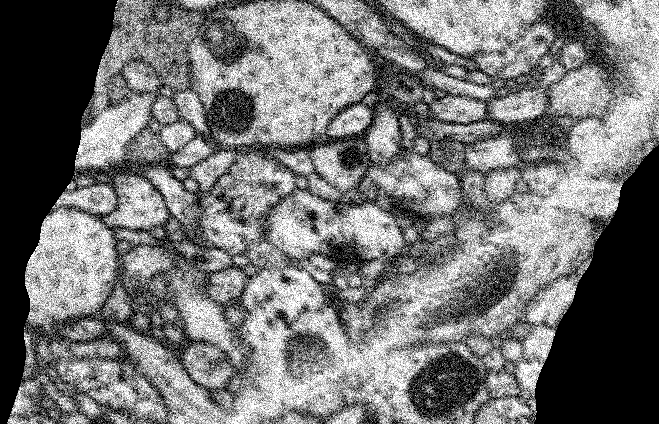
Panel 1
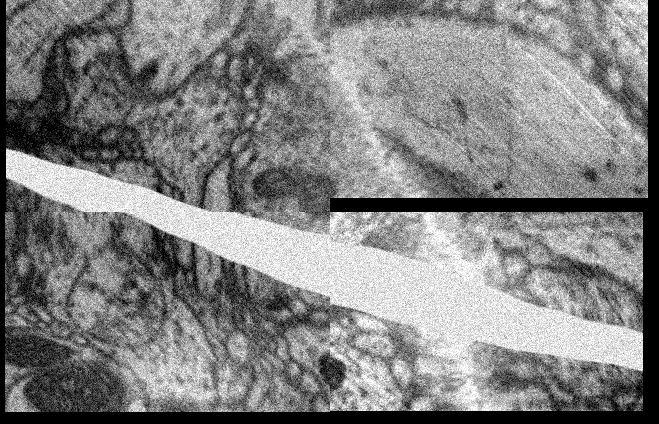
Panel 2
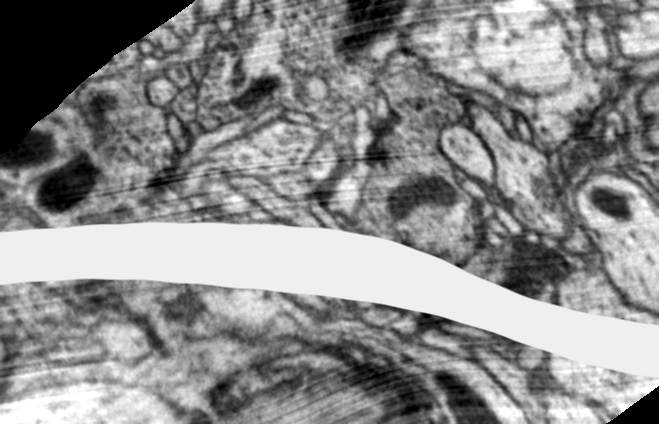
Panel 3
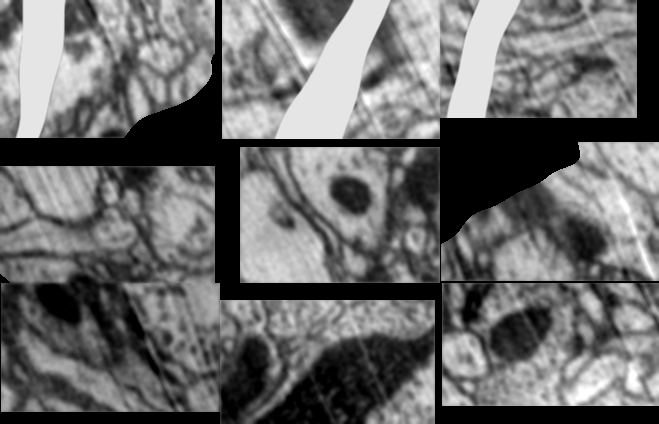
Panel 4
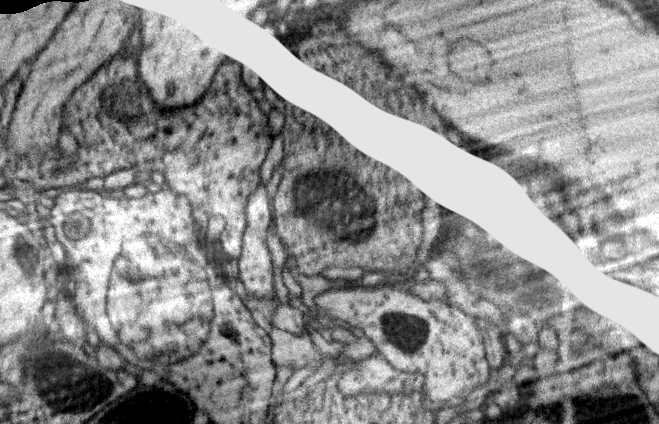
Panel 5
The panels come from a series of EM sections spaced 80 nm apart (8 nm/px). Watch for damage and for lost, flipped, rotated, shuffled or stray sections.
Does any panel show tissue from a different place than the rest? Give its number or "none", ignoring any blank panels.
1

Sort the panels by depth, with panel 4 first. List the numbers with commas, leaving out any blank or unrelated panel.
4, 3, 2, 5

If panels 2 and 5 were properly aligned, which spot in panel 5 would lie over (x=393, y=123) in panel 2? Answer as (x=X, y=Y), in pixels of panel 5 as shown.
(x=454, y=102)

